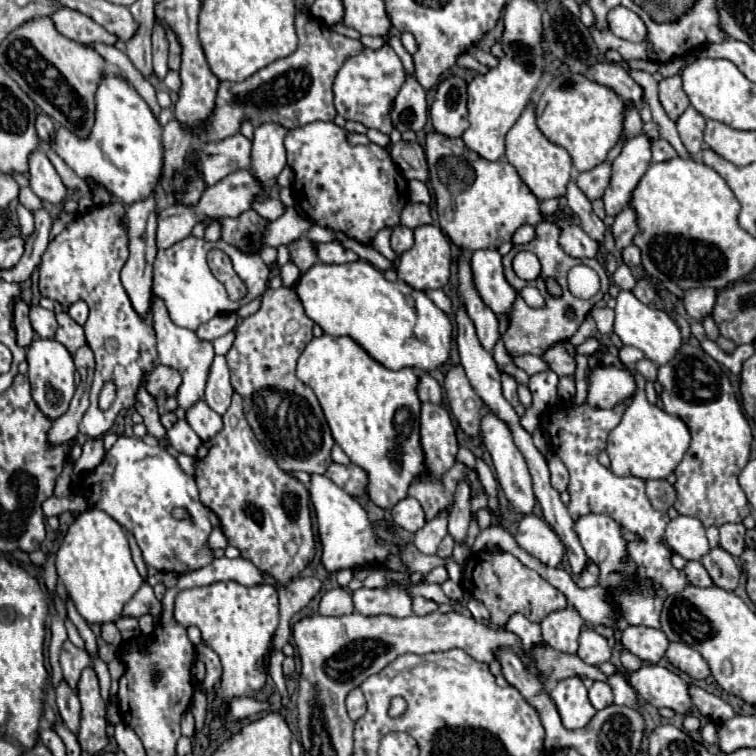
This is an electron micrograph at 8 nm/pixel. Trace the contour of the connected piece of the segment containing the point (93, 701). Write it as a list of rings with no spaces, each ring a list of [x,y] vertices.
[[[85,668],[79,680],[79,700],[81,700],[81,730],[77,740],[83,750],[89,754],[99,754],[107,744],[109,738],[105,734],[107,720],[105,720],[105,702],[99,692],[99,680],[93,668]]]

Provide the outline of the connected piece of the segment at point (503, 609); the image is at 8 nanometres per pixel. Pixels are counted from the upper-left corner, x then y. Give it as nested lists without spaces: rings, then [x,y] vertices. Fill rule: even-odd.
[[[475,552],[473,554],[473,572],[469,574],[469,592],[481,600],[489,610],[489,624],[503,628],[507,618],[513,612],[525,614],[531,622],[541,622],[555,610],[563,610],[567,606],[567,598],[563,592],[547,584],[535,570],[523,566],[509,552]],[[481,560],[483,560],[483,578],[481,578]]]

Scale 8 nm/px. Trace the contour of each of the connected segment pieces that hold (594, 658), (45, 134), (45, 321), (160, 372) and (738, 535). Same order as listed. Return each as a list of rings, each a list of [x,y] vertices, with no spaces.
[[[583,630],[579,636],[579,652],[577,656],[585,664],[601,664],[611,658],[611,648],[607,644],[607,638],[597,634],[595,630]]]
[[[39,114],[37,120],[35,120],[35,128],[37,128],[37,134],[39,138],[45,138],[45,140],[51,140],[53,134],[55,134],[55,128],[53,128],[53,120],[47,116],[47,114]]]
[[[35,306],[35,308],[31,308],[29,318],[31,318],[31,326],[33,326],[33,330],[35,330],[35,334],[37,334],[39,338],[51,340],[51,338],[55,336],[55,332],[57,332],[55,312],[45,310],[45,308],[41,308],[41,306]]]
[[[163,364],[155,366],[155,368],[151,370],[151,374],[147,376],[147,380],[145,380],[147,390],[149,390],[155,398],[157,398],[159,394],[163,394],[163,390],[165,390],[167,396],[175,396],[179,384],[181,384],[181,374],[179,374],[177,370],[173,370],[173,368],[169,368],[169,366],[163,366]]]
[[[725,524],[719,528],[719,546],[731,556],[741,556],[745,550],[745,526],[743,524]]]

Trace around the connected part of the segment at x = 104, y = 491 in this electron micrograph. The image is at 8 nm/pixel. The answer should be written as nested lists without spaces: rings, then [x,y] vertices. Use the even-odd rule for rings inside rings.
[[[119,436],[115,446],[83,480],[83,484],[93,506],[101,508],[135,534],[147,566],[153,566],[159,572],[185,574],[203,568],[213,560],[211,550],[205,548],[207,536],[213,528],[209,510],[199,502],[195,478],[185,474],[177,458],[173,458],[165,448],[149,446],[139,438]],[[177,506],[187,508],[193,516],[193,524],[189,520],[173,518],[173,508]]]

